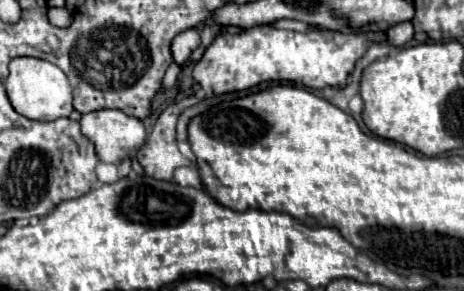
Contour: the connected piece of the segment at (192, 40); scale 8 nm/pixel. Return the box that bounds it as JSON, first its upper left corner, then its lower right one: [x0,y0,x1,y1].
[172,29,200,65]

